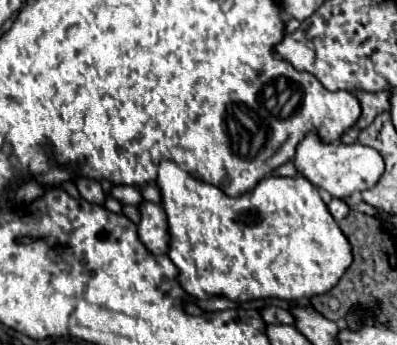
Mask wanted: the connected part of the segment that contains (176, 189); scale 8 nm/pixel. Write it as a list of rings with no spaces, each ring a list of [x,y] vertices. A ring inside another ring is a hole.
[[[164,159],[158,167],[158,179],[156,179],[156,185],[160,189],[160,197],[162,197],[162,207],[166,211],[166,217],[168,217],[168,235],[170,235],[170,243],[168,243],[168,257],[172,259],[172,263],[178,267],[178,283],[180,287],[196,297],[196,299],[208,299],[208,297],[198,297],[198,287],[206,293],[206,295],[220,295],[220,297],[228,297],[232,301],[238,301],[238,303],[244,303],[244,301],[252,301],[252,299],[266,299],[266,297],[276,297],[276,299],[282,299],[282,301],[298,301],[302,297],[312,297],[312,295],[322,295],[326,291],[330,291],[338,281],[340,277],[344,275],[344,271],[348,269],[348,265],[352,263],[352,251],[350,251],[350,243],[348,239],[344,237],[344,233],[340,231],[338,223],[334,221],[334,217],[328,213],[324,201],[320,199],[320,193],[318,189],[304,177],[264,177],[252,191],[240,195],[240,197],[228,197],[222,189],[210,185],[210,183],[204,183],[204,181],[198,181],[194,179],[186,169],[182,169],[180,165],[176,165],[174,161],[170,159]],[[298,241],[306,243],[302,249],[296,245]],[[294,253],[298,257],[298,275],[296,275],[296,281],[294,281]]]

